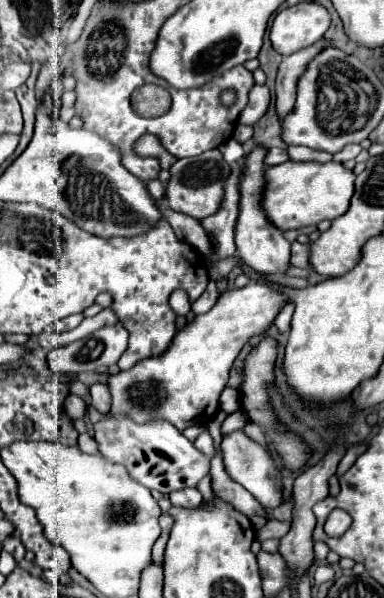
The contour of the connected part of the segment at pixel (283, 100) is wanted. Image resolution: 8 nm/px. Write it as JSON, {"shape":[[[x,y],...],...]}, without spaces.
{"shape":[[[323,37],[321,43],[313,43],[313,47],[307,47],[303,51],[297,51],[297,53],[285,57],[285,61],[279,65],[277,87],[275,87],[279,117],[287,115],[293,109],[293,105],[295,105],[295,89],[297,89],[299,77],[305,73],[307,65],[329,45],[331,45],[331,41]]]}

